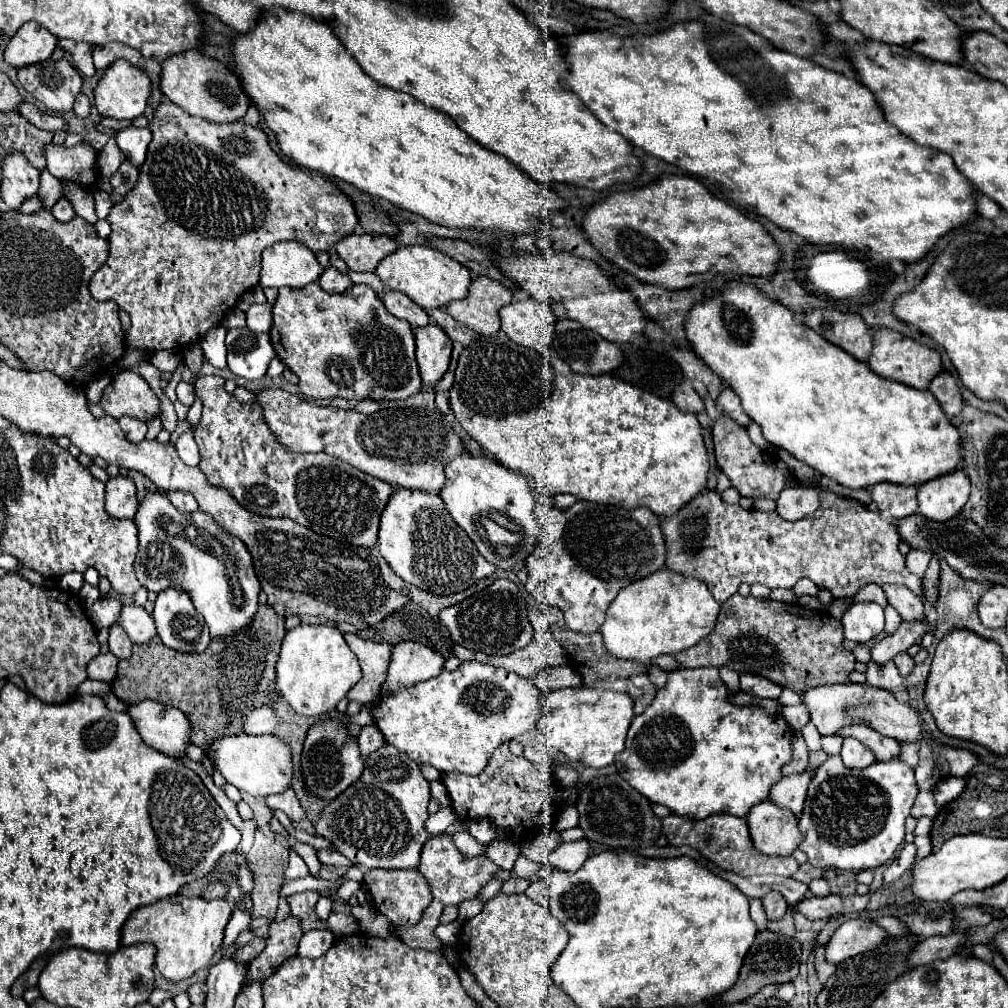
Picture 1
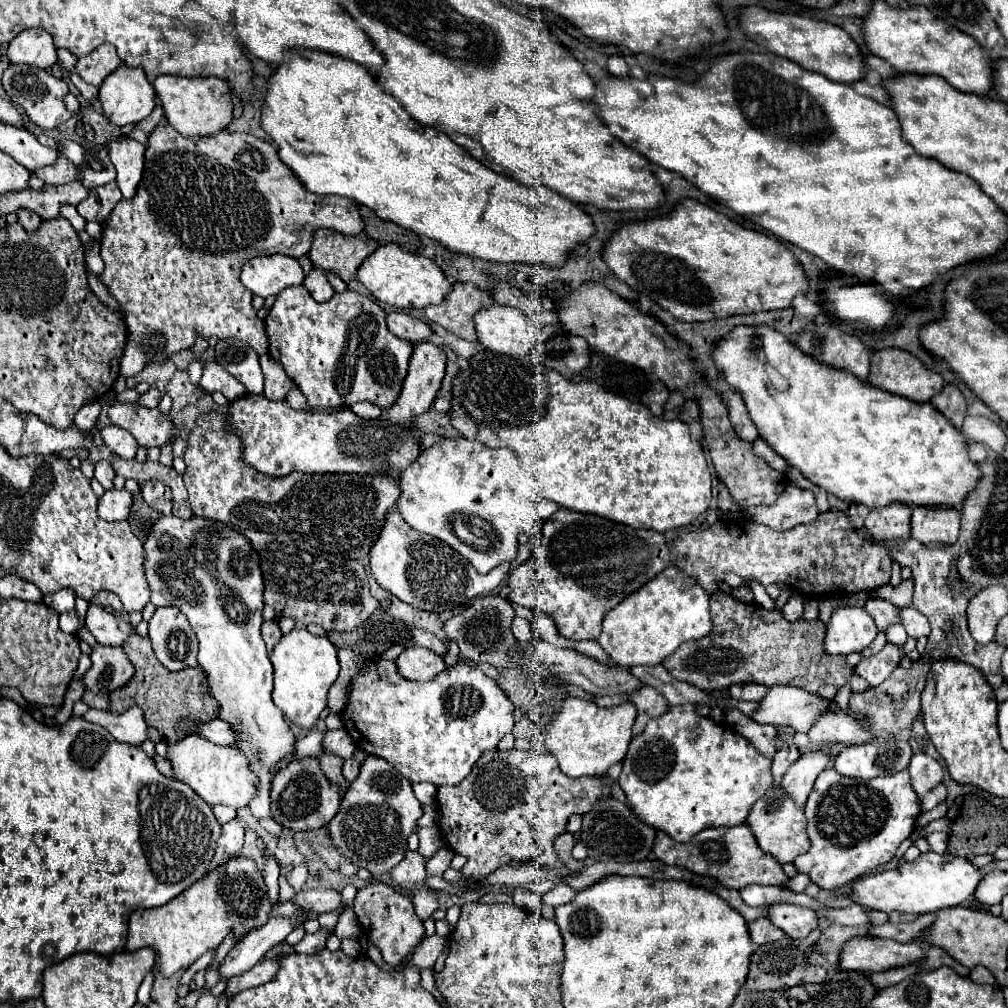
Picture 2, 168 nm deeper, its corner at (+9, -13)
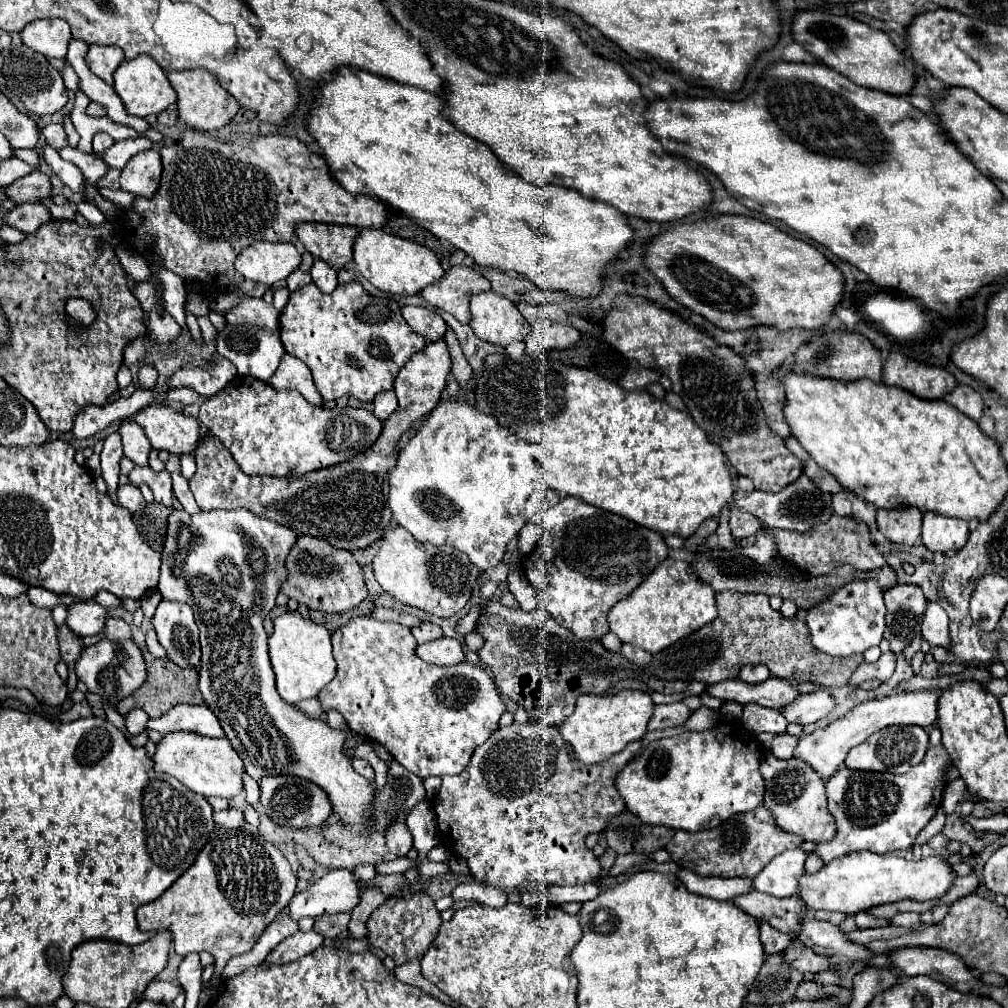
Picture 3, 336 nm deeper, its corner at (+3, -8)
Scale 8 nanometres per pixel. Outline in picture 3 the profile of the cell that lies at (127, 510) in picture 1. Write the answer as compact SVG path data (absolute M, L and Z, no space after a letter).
M131 483L117 487L117 501L129 513L135 513L135 511L139 511L139 509L143 509L147 505L143 495L141 495L141 491L135 485L131 485Z

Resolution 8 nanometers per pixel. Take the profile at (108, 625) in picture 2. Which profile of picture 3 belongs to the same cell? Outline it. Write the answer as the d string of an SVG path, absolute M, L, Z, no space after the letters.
M79 603L69 607L67 623L77 635L99 635L107 623L107 609L97 603Z

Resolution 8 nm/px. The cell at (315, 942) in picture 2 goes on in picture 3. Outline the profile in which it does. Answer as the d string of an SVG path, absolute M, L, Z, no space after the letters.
M335 913L335 915L321 915L315 919L313 931L327 939L337 939L341 929L347 929L349 923L349 913Z

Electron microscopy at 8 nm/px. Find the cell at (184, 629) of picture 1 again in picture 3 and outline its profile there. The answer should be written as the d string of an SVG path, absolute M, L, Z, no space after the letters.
M161 601L151 623L157 631L159 643L165 647L167 657L173 663L179 667L199 667L199 627L189 605Z

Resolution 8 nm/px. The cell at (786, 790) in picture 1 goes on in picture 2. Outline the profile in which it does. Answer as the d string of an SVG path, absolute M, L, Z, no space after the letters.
M813 750L801 754L785 772L783 776L783 788L789 792L797 806L805 806L809 792L813 790L815 778L827 768L831 756L823 750Z

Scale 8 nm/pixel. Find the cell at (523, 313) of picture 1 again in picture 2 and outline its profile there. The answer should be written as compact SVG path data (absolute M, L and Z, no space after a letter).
M493 302L473 316L477 340L495 354L523 358L537 346L537 324L521 310Z

